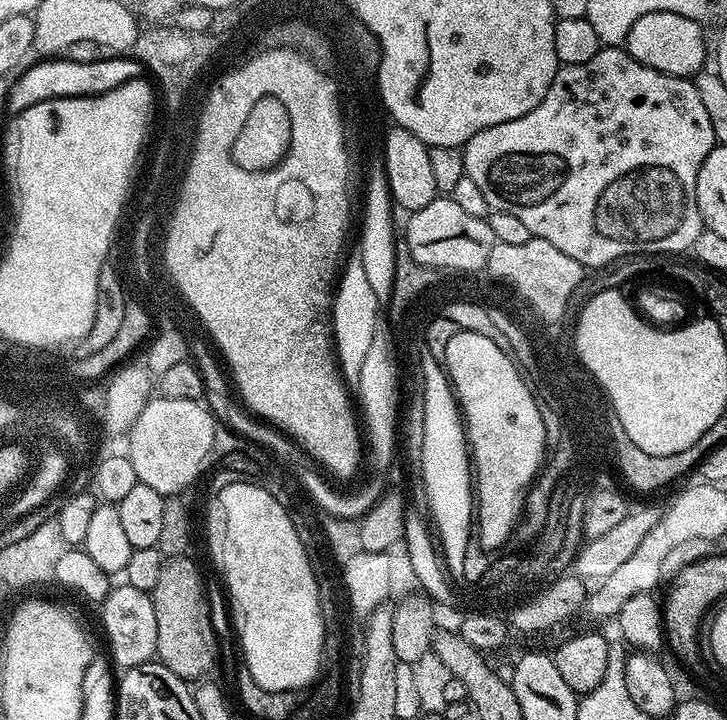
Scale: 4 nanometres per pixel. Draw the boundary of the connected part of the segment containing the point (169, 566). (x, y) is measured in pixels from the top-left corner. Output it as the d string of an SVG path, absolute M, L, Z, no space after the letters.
M185 554L165 559L158 586L150 593L154 606L154 622L158 625L156 656L178 678L196 682L207 677L216 664L217 625L212 623L213 605L204 593L204 580L200 568Z

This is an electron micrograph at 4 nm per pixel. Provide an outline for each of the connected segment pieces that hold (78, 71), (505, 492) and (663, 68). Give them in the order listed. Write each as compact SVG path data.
M108 54L105 55L105 57L105 60L40 58L37 59L37 64L29 63L27 67L15 77L17 80L15 81L13 79L11 81L8 90L7 111L10 110L9 113L19 114L22 110L26 110L30 106L34 106L43 100L70 98L71 96L97 96L98 94L106 94L106 90L114 90L126 82L137 80L145 73L145 65L137 61L131 55Z
M459 330L447 343L442 367L460 405L470 445L470 463L474 469L474 538L485 552L492 554L495 548L502 547L510 538L512 540L517 531L525 507L525 493L541 475L546 460L547 431L521 369L491 337Z
M655 12L654 14L642 14L634 26L630 26L630 34L624 39L623 47L642 66L650 66L650 70L658 70L662 74L671 76L695 77L695 72L704 64L704 59L709 59L710 48L704 45L704 32L701 21L691 20L682 14L670 14L669 12Z

